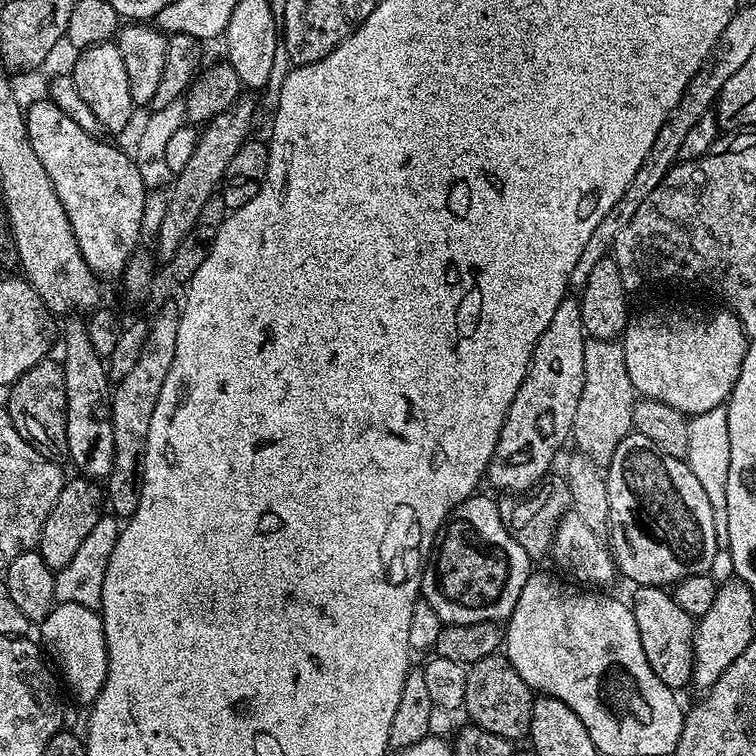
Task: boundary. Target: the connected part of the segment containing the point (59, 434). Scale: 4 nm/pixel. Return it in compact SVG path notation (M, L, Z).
M45 358L26 370L14 384L6 407L18 434L45 454L63 453L66 449L66 378L64 365Z

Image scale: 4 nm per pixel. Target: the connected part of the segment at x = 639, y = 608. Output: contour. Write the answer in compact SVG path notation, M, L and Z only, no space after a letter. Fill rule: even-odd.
M640 586L635 589L636 604L631 605L634 618L638 622L638 634L642 634L642 650L646 650L646 662L650 662L650 670L662 678L662 682L667 688L680 690L692 678L692 637L694 635L694 618L678 606L671 595L668 596L663 587L660 586Z

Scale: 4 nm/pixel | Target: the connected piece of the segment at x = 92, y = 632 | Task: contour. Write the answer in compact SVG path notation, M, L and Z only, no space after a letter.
M78 602L56 604L48 612L48 616L39 621L39 639L43 647L50 653L53 661L60 660L64 667L63 683L84 703L91 705L98 698L102 686L108 677L108 651L106 650L106 634L104 620L95 608L78 606Z

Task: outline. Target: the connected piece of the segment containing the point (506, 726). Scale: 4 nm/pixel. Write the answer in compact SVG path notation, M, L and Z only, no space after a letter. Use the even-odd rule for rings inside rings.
M497 654L474 661L468 668L466 678L466 698L463 711L475 727L490 730L502 738L516 742L519 736L527 737L531 730L531 710L534 693L527 682L514 670L507 655Z

